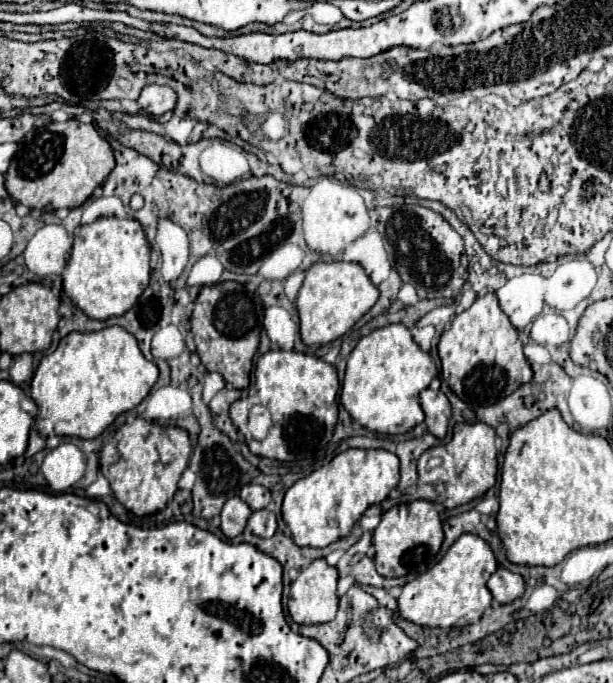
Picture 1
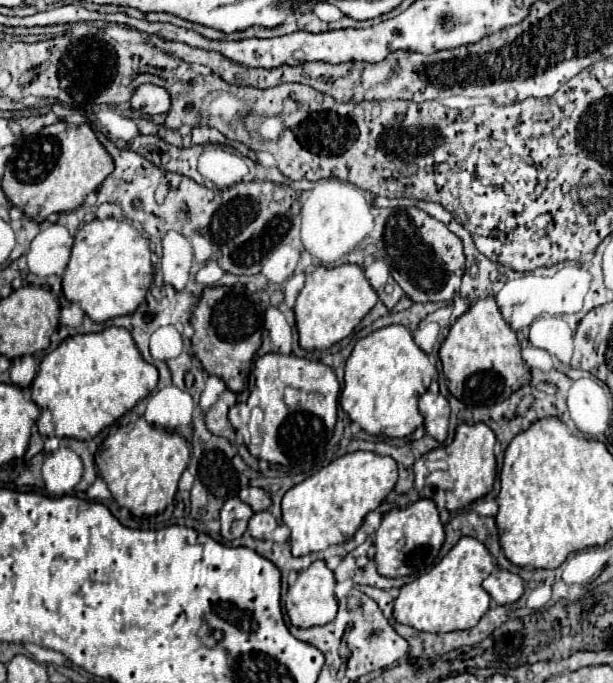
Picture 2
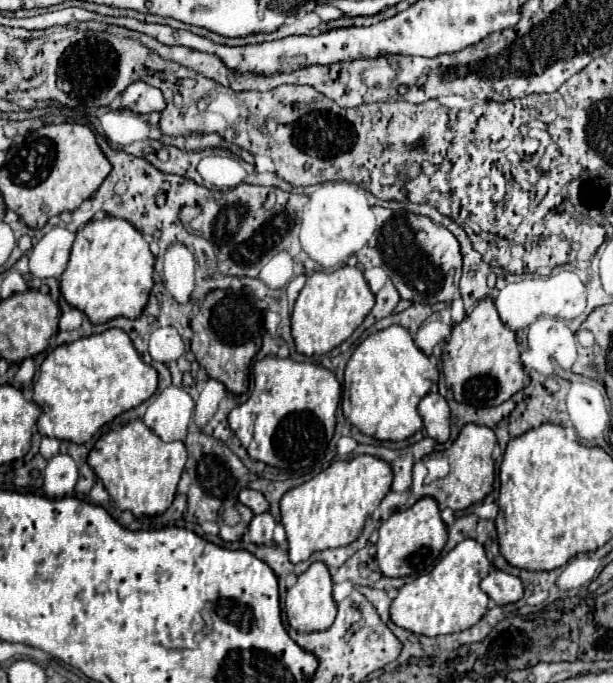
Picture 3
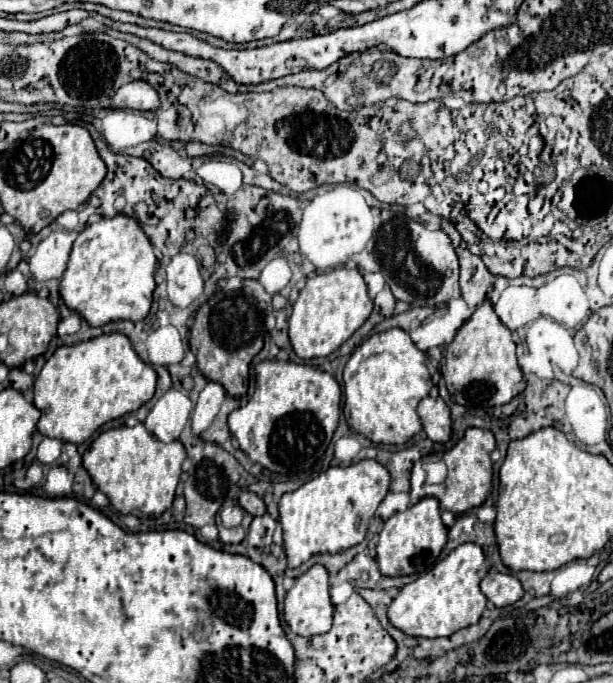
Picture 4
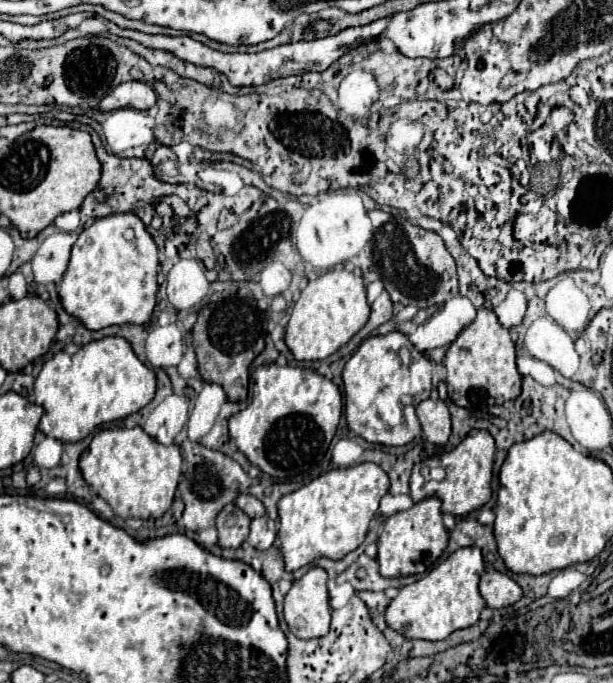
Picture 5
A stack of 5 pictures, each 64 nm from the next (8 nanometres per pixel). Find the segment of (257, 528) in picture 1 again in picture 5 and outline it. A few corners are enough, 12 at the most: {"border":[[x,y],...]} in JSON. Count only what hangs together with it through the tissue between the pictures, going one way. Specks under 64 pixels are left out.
{"border":[[254,518],[248,542],[268,550],[276,540],[276,522]]}

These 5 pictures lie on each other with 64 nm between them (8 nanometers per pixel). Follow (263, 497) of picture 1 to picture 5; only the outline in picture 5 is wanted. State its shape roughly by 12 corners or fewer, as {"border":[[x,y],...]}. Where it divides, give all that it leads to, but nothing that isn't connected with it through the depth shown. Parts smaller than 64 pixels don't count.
{"border":[[250,494],[236,498],[240,508],[250,518],[266,514],[264,504]]}

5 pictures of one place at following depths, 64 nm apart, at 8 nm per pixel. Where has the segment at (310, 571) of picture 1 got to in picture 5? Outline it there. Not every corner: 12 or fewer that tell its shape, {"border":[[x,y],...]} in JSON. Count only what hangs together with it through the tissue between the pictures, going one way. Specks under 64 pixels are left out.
{"border":[[312,568],[284,598],[284,620],[302,640],[328,634],[326,572]]}

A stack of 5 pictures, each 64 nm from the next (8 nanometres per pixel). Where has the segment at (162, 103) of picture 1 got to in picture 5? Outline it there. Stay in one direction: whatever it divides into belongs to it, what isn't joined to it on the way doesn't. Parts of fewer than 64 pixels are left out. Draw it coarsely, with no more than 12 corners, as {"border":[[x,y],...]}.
{"border":[[124,82],[104,96],[98,110],[150,110],[154,90],[144,82]]}

